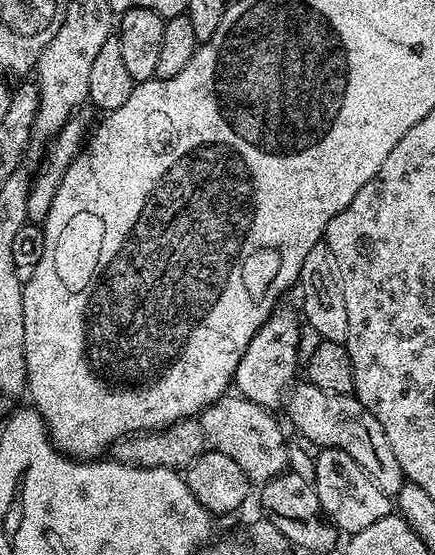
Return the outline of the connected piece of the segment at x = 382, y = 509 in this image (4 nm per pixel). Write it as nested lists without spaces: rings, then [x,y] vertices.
[[[321,448],[315,454],[317,456],[314,483],[320,511],[341,533],[351,534],[366,530],[366,526],[378,522],[378,518],[393,515],[393,501],[386,494],[382,494],[382,490],[378,490],[374,482],[370,482],[362,466],[358,466],[358,462],[354,462],[354,458],[346,454],[346,450]]]

